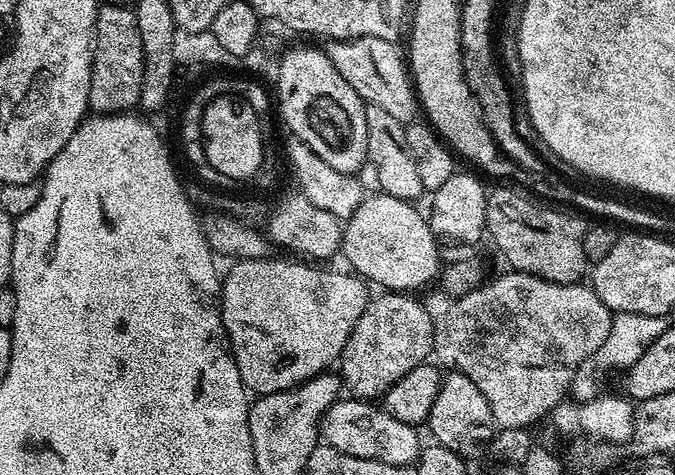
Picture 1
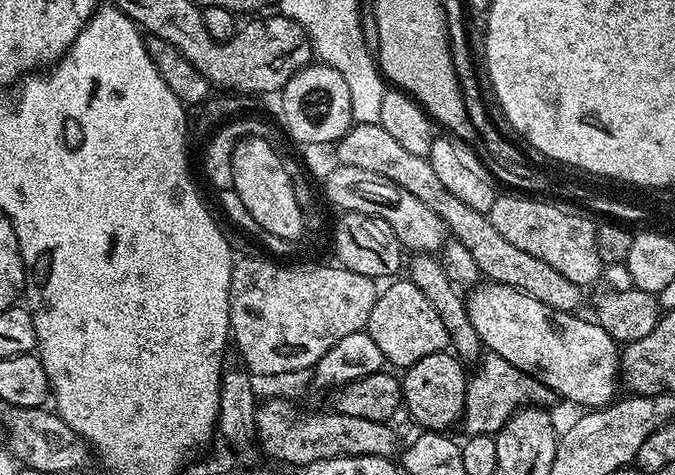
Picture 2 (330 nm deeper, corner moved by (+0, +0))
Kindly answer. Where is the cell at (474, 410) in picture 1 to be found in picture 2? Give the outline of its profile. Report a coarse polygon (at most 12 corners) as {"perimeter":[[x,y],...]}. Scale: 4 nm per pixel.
{"perimeter":[[451,351],[418,358],[402,404],[429,432],[464,415],[469,373]]}

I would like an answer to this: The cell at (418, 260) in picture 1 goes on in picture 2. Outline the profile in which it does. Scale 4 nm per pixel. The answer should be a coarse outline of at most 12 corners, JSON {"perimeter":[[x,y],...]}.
{"perimeter":[[505,284],[473,287],[487,351],[581,409],[613,403],[618,341]]}

